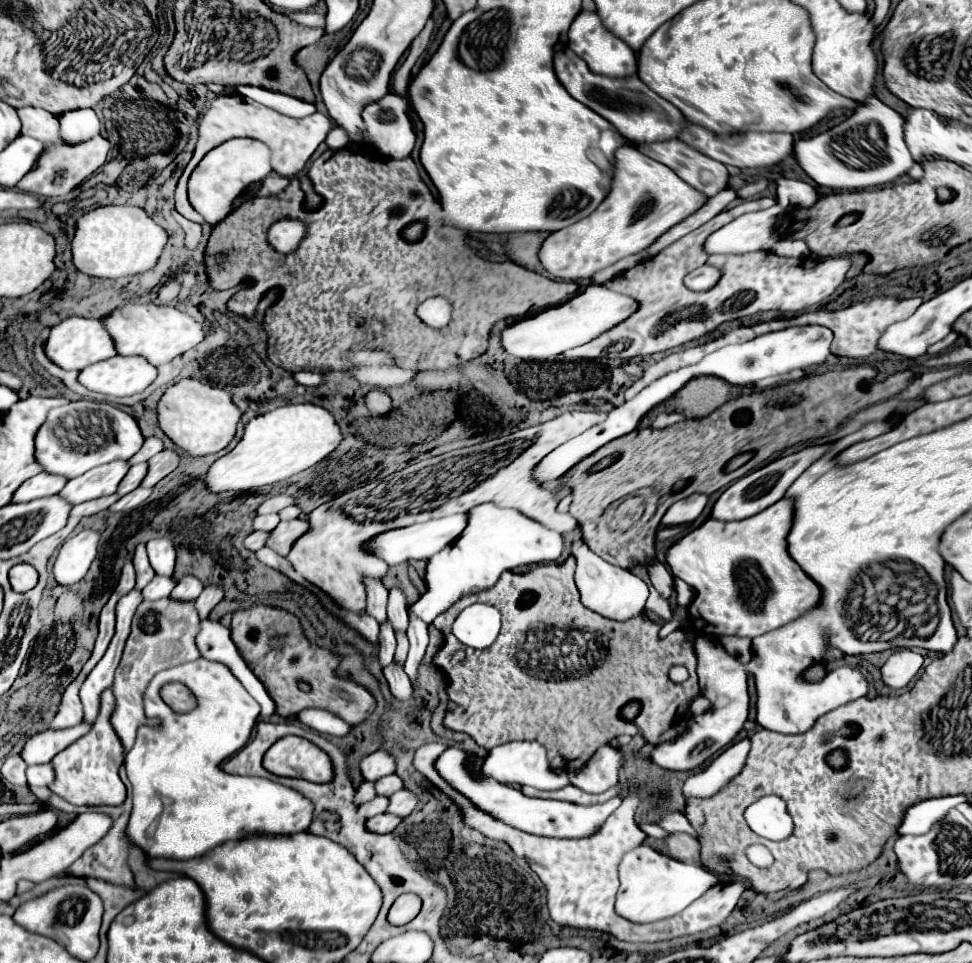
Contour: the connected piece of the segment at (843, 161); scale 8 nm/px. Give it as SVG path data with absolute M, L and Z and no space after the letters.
M874 95L866 97L854 115L810 139L800 139L794 153L802 169L816 185L832 191L854 191L892 183L912 167L912 155L904 143L904 119Z

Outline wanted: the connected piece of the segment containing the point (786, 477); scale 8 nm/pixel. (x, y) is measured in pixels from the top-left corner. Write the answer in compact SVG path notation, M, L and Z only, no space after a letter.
M806 449L798 451L794 455L786 455L780 457L776 461L770 461L768 465L750 471L748 475L744 475L742 479L738 479L736 483L732 483L714 503L712 507L712 517L720 519L720 521L740 521L746 517L756 515L758 511L764 511L766 507L770 507L772 503L780 501L786 493L786 489L806 471Z

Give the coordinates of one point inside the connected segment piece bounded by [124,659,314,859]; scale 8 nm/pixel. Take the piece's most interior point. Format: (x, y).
(184, 805)

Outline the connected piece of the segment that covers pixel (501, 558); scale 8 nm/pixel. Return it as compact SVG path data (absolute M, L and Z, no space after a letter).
M484 503L472 507L466 515L468 521L464 531L438 555L428 559L424 575L426 593L422 593L420 599L408 607L410 615L422 619L424 623L432 623L436 615L446 611L446 607L450 607L462 595L492 587L504 571L510 571L518 565L556 561L566 547L560 533L542 527L514 509L502 509L494 503Z

